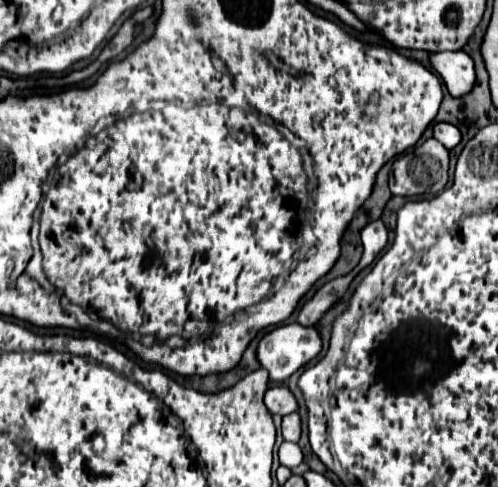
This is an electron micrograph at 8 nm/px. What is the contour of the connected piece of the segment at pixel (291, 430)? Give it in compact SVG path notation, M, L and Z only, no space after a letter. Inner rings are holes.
M292 412L292 414L282 418L282 436L284 436L284 440L298 442L300 432L302 432L302 420L300 420L298 412Z

